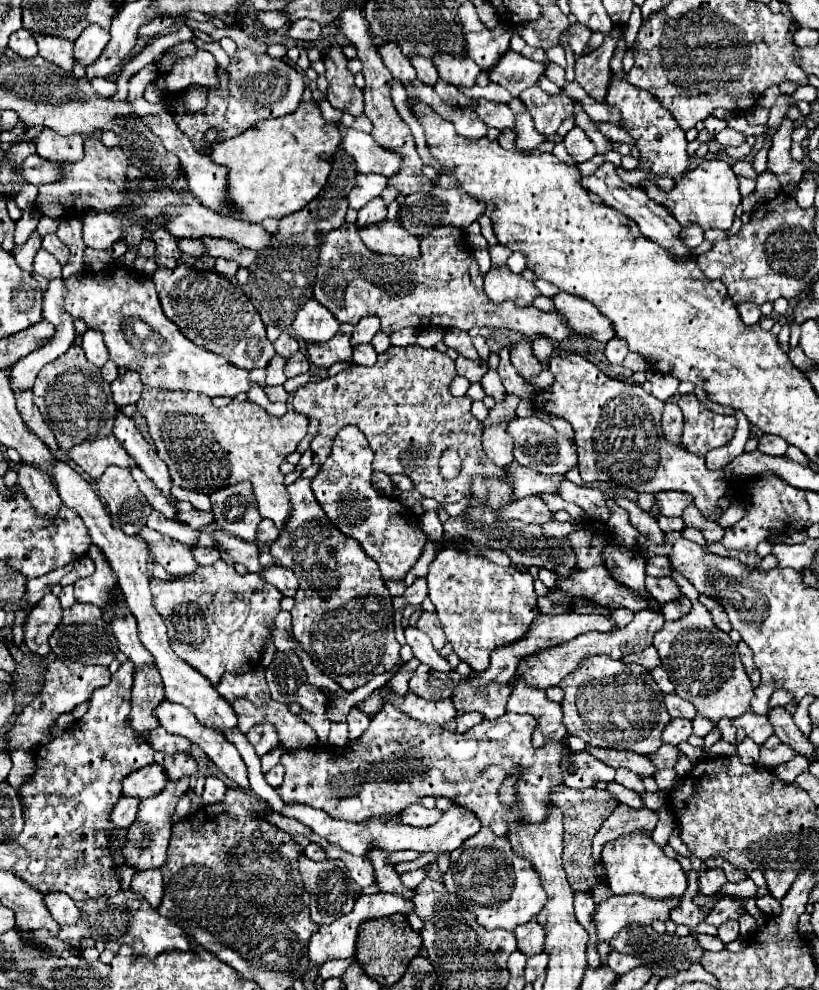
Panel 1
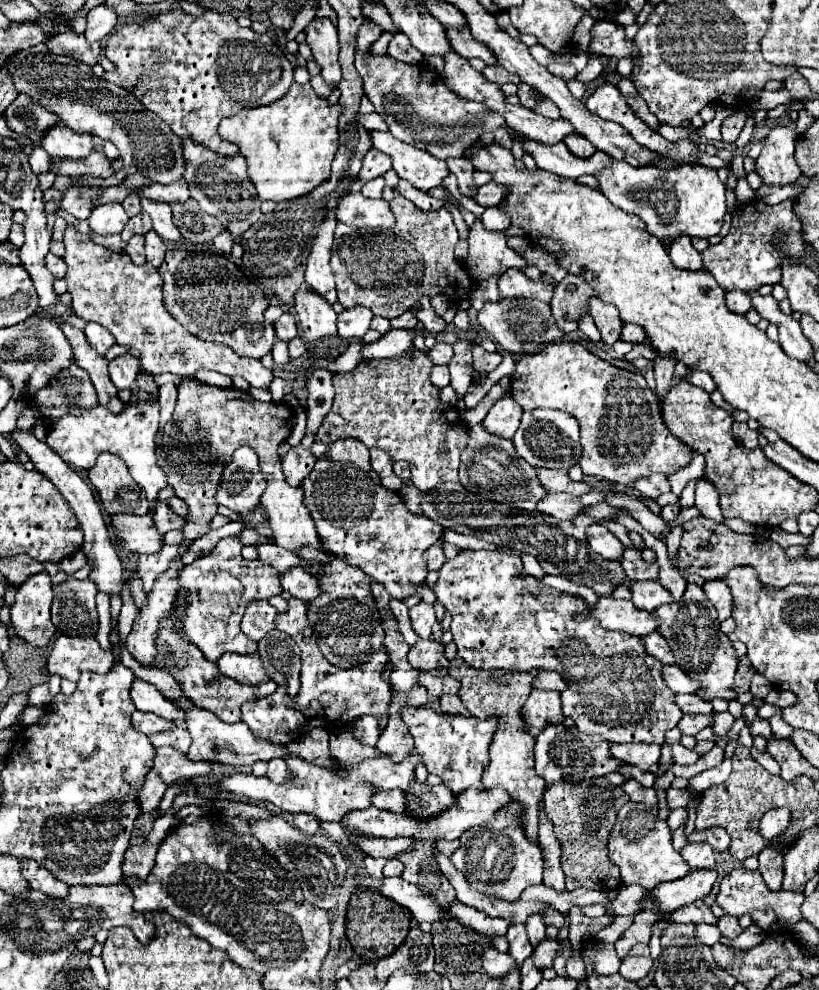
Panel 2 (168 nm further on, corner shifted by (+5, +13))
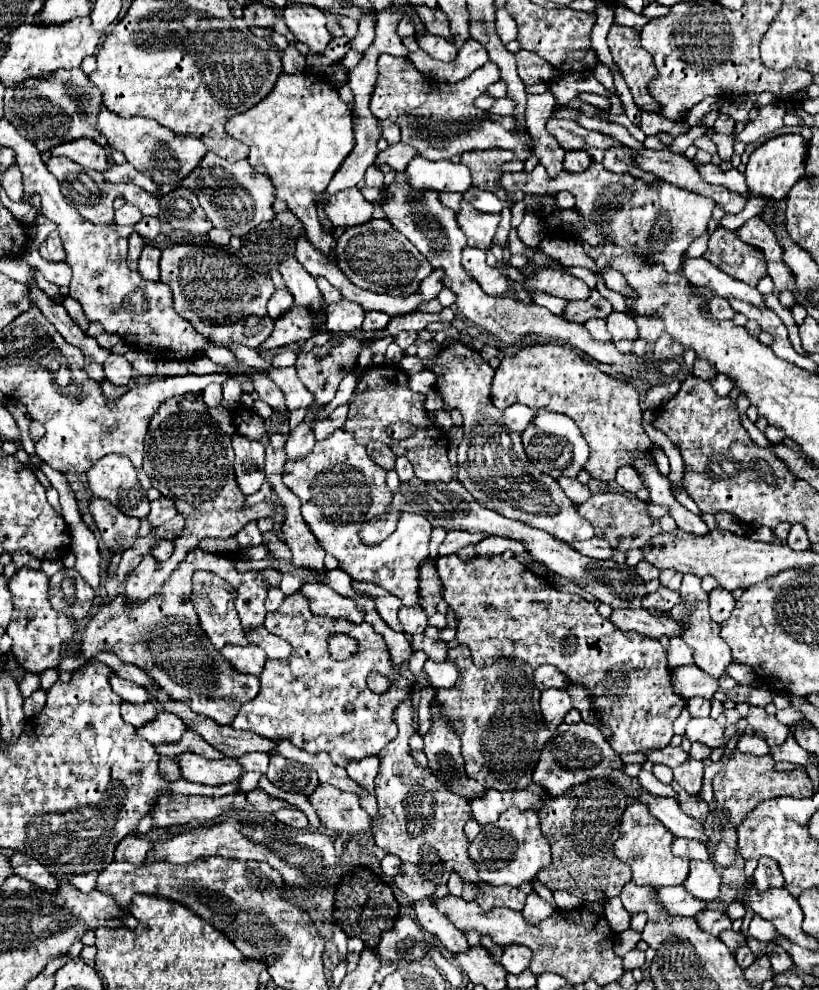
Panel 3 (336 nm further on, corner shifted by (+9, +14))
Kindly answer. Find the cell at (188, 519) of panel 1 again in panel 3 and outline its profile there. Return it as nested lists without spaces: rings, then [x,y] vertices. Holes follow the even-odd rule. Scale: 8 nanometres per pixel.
[[[161,496],[159,500],[153,500],[151,502],[151,512],[147,514],[147,520],[149,520],[149,524],[153,528],[157,528],[157,526],[165,524],[167,520],[171,520],[175,514],[177,514],[177,510],[175,510],[173,502],[169,498],[163,498]]]

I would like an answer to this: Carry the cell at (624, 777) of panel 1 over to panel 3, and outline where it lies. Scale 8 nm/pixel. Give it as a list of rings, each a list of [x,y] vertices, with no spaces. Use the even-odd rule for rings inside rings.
[[[642,769],[638,775],[640,784],[650,793],[661,797],[673,797],[678,802],[678,796],[670,784],[660,782],[652,772]]]

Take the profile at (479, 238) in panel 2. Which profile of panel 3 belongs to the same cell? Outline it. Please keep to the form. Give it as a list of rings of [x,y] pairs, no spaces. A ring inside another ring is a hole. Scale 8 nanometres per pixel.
[[[463,200],[461,208],[457,210],[457,222],[463,234],[467,236],[467,244],[481,250],[489,250],[499,220],[501,220],[499,214],[479,212],[467,200]]]

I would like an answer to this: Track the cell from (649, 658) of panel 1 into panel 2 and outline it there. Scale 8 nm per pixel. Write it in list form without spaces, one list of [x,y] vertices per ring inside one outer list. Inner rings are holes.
[[[653,631],[653,633],[649,633],[649,635],[641,637],[641,639],[643,639],[643,643],[645,643],[645,647],[647,647],[647,653],[649,653],[651,657],[655,657],[657,661],[661,661],[661,663],[665,663],[665,665],[675,663],[673,653],[671,653],[667,641],[661,637],[659,631]]]

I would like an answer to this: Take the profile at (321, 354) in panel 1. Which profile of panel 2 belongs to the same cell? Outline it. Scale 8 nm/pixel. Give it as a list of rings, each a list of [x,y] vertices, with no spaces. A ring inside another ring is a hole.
[[[305,285],[299,287],[295,297],[295,313],[301,323],[301,331],[309,343],[337,335],[337,313],[327,301],[321,301]]]

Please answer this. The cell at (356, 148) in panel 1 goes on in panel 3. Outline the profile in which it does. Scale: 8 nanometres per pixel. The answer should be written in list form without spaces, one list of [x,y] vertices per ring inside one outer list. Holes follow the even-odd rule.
[[[415,156],[407,168],[407,176],[415,188],[433,188],[439,192],[459,192],[465,194],[473,188],[471,170],[463,164],[453,164],[449,160],[431,162],[423,156]]]

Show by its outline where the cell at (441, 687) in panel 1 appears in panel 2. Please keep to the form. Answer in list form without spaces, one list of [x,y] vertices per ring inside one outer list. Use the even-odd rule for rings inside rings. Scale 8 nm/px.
[[[433,639],[417,641],[417,645],[411,647],[407,659],[419,673],[445,675],[449,669],[449,661],[443,655],[443,645]]]

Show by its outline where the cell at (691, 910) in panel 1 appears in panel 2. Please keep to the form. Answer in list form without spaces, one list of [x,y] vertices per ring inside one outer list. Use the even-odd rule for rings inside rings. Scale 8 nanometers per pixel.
[[[695,901],[691,905],[675,909],[669,915],[669,921],[675,921],[675,923],[711,923],[711,925],[717,923],[711,909],[703,901]]]

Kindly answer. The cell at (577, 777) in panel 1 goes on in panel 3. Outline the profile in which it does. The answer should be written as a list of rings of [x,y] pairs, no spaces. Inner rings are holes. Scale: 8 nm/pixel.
[[[563,722],[555,730],[553,738],[543,746],[541,758],[533,772],[533,780],[537,784],[543,784],[547,792],[565,792],[575,784],[587,782],[593,776],[599,776],[599,778],[609,776],[615,768],[623,768],[623,762],[595,726],[587,722],[579,722],[579,724]]]

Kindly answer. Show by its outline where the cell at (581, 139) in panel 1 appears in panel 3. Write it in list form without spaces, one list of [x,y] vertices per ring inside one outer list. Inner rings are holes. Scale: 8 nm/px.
[[[567,152],[565,154],[565,170],[567,172],[583,172],[591,166],[591,158],[587,152]]]

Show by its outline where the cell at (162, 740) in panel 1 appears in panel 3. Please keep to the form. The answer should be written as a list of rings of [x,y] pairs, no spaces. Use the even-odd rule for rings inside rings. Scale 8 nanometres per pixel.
[[[123,702],[121,704],[121,716],[127,724],[133,724],[135,728],[147,724],[147,720],[153,720],[157,716],[157,708],[153,702],[147,702],[147,704],[131,704],[131,702]]]

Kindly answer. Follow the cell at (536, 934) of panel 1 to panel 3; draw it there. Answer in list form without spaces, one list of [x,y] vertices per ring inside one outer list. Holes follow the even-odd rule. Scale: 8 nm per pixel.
[[[505,946],[501,964],[509,974],[521,974],[529,968],[531,956],[533,952],[527,946]]]

